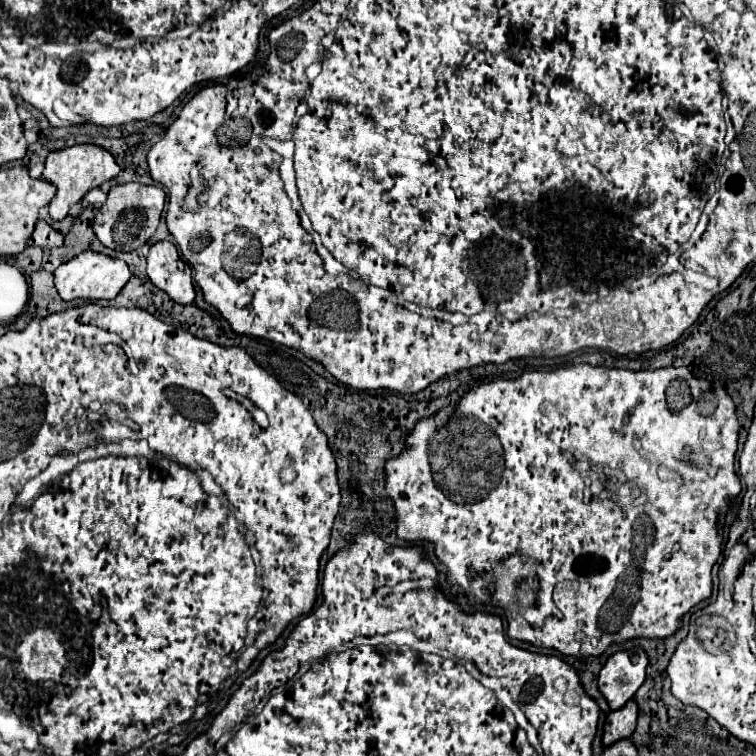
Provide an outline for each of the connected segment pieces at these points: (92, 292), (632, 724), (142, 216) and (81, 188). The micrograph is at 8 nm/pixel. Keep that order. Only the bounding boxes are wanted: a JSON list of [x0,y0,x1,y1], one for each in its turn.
[[54,250,130,300],[602,700,638,746],[94,182,166,252],[44,144,120,220]]

